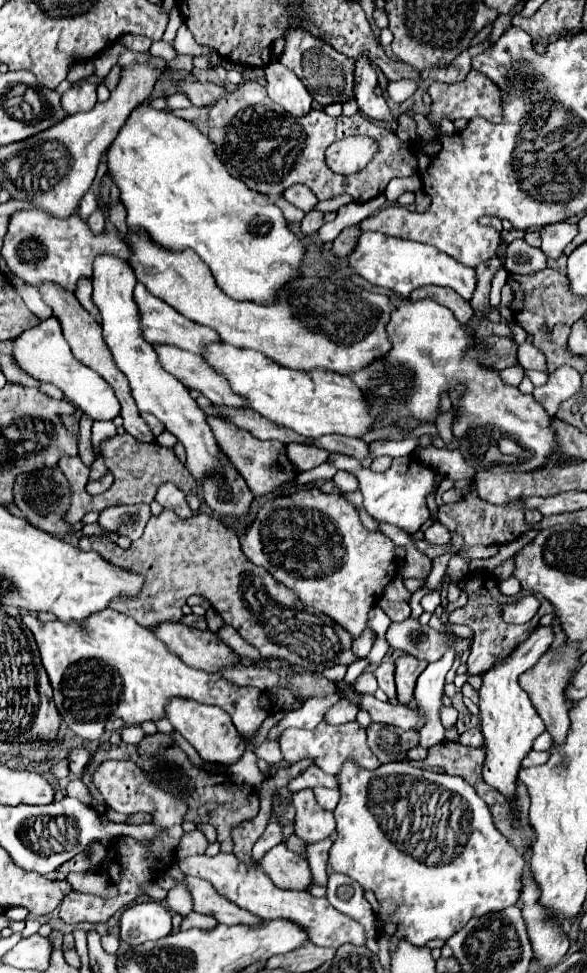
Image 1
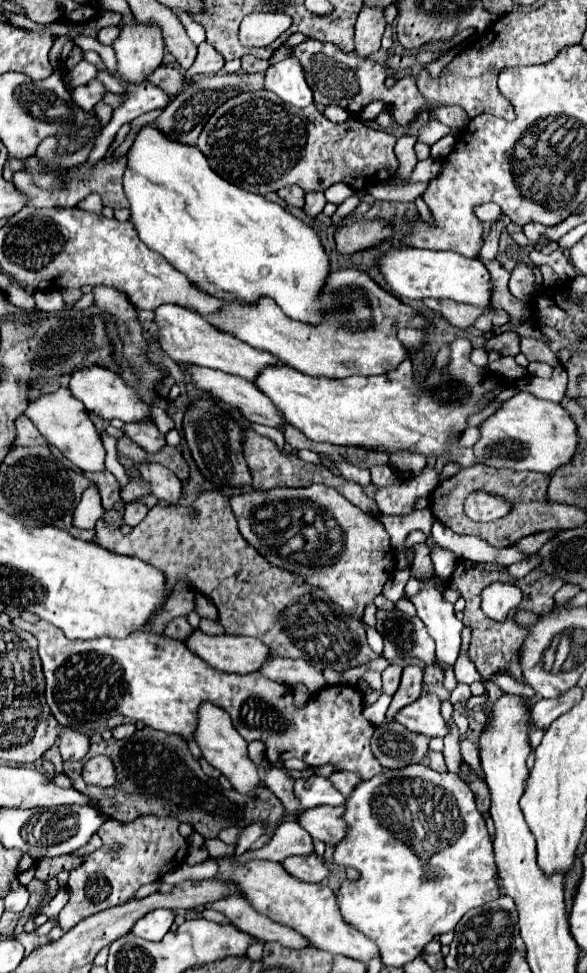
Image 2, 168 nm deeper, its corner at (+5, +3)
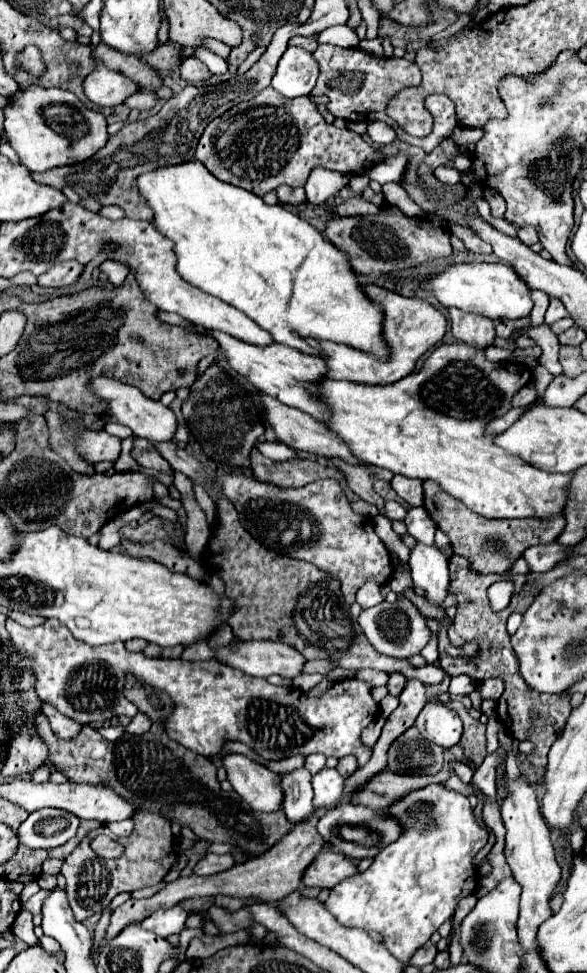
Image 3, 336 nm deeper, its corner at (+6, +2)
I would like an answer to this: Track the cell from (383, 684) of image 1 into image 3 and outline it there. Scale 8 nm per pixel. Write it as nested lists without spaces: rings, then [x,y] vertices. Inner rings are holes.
[[[391,674],[389,676],[389,684],[387,684],[387,688],[389,688],[389,694],[393,694],[393,696],[399,696],[401,694],[401,690],[405,688],[405,682],[407,682],[407,678],[403,676],[403,674]]]

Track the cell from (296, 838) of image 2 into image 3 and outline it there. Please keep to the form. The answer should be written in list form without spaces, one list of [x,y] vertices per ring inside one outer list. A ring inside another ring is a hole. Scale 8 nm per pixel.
[[[207,854],[203,856],[195,866],[193,866],[193,872],[199,874],[199,876],[207,876],[207,874],[217,874],[217,872],[223,872],[227,868],[235,866],[235,860],[231,854],[223,854],[223,856],[217,856],[217,854]]]

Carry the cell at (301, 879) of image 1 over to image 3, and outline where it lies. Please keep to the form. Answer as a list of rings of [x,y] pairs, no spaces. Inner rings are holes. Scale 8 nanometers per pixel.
[[[323,850],[315,858],[315,864],[311,864],[311,868],[307,868],[307,872],[303,876],[303,884],[305,886],[333,888],[341,880],[345,880],[349,876],[355,876],[355,874],[357,874],[357,866],[351,858],[343,856],[337,850],[335,852],[333,850]]]

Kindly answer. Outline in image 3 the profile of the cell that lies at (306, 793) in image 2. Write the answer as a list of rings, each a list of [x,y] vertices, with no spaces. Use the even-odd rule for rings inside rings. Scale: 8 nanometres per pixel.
[[[323,768],[313,776],[313,806],[323,810],[323,808],[333,808],[343,792],[343,782],[345,778],[335,770],[335,768]]]

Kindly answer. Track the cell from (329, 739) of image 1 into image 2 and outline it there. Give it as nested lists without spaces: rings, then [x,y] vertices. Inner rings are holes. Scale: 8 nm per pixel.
[[[16,619],[20,629],[30,631],[38,639],[38,655],[42,659],[44,677],[46,677],[46,703],[52,709],[56,721],[64,727],[94,733],[106,727],[106,721],[114,715],[122,715],[130,721],[142,721],[152,729],[160,729],[164,733],[176,733],[184,739],[192,739],[196,727],[196,711],[202,701],[210,701],[228,713],[232,713],[232,723],[236,731],[250,743],[262,741],[266,745],[266,759],[276,765],[282,759],[298,757],[308,767],[318,765],[334,765],[336,771],[356,773],[362,781],[378,775],[382,771],[378,759],[370,751],[370,737],[374,733],[374,725],[362,717],[362,691],[350,685],[328,685],[320,689],[312,699],[302,707],[294,709],[292,689],[280,683],[272,683],[258,673],[236,675],[222,673],[208,667],[198,655],[190,653],[182,641],[170,639],[166,635],[154,633],[150,627],[142,627],[140,631],[132,631],[124,639],[98,637],[98,639],[68,639],[56,625],[46,621],[38,621],[36,625]]]

